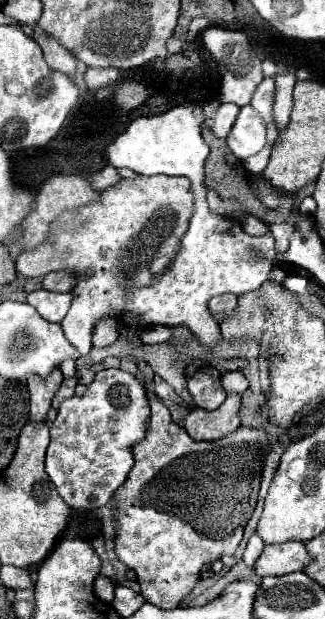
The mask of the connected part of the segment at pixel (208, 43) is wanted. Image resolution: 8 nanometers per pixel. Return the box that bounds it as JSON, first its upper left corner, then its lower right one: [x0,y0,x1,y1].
[201,27,263,105]

